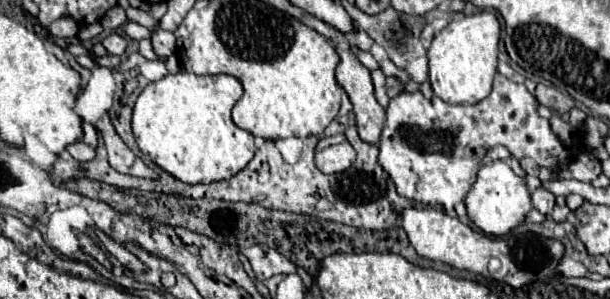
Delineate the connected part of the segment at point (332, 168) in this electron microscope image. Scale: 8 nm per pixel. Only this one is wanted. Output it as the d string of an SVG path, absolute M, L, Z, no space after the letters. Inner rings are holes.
M349 141L325 147L315 155L315 165L323 173L341 173L349 169L353 161L355 161L355 149L351 147Z

